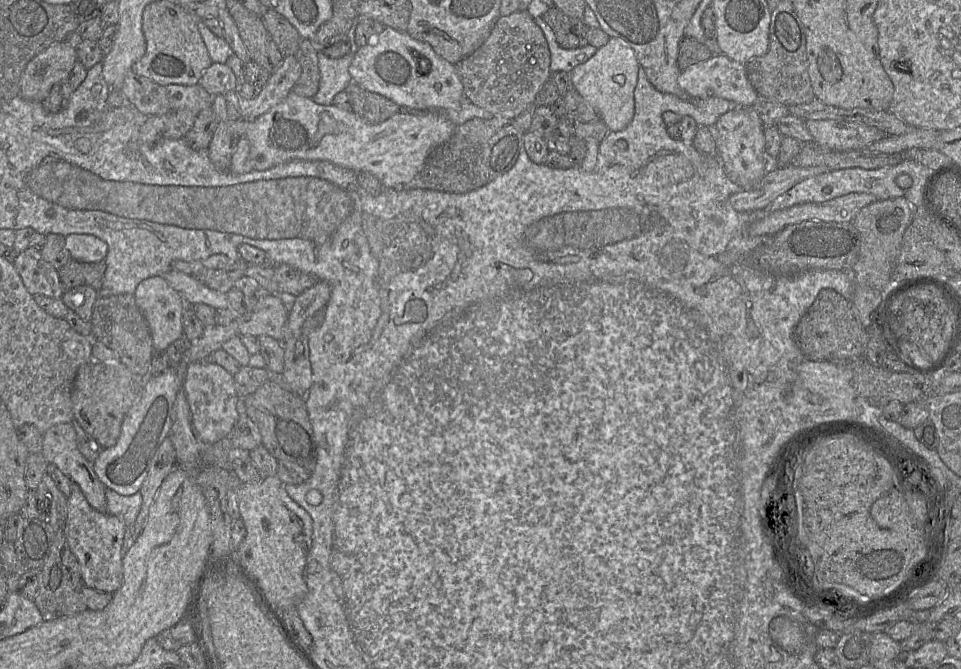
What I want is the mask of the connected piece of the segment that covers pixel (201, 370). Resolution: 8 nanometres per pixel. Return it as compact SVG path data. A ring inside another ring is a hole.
M190 363L183 381L183 389L200 438L205 443L215 443L228 437L239 419L234 376L216 363Z

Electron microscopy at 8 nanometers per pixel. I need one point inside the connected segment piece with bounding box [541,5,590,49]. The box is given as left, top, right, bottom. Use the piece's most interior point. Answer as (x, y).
(571, 33)

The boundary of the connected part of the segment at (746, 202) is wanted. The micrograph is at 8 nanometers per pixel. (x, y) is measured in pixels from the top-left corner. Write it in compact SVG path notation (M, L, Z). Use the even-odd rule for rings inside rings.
M787 165L770 169L753 189L740 190L729 197L731 206L740 213L765 209L773 200L788 192L797 183L830 171L826 166L794 167Z

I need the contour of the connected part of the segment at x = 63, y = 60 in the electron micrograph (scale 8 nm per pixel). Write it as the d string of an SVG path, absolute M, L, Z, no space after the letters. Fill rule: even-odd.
M65 40L53 43L26 65L20 77L19 95L26 100L42 102L54 84L69 79L77 60L76 48Z

